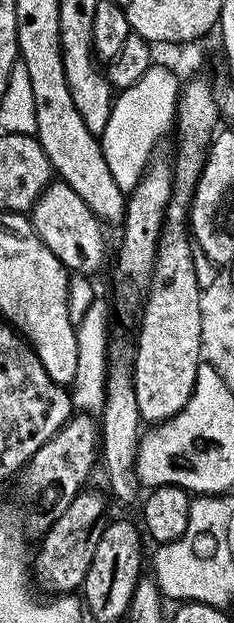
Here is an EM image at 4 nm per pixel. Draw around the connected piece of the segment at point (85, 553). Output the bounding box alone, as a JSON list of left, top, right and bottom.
[34,488,106,596]

